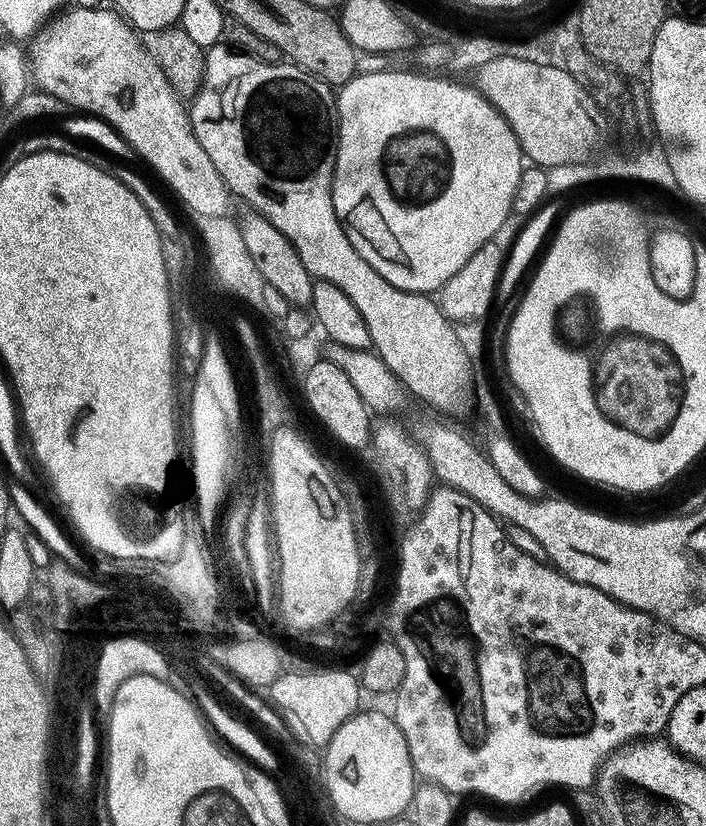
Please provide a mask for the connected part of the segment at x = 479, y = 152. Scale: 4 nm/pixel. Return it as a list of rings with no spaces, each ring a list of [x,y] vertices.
[[[389,70],[380,73],[359,73],[339,89],[336,96],[336,115],[338,117],[338,147],[336,150],[336,170],[332,173],[332,201],[334,210],[358,254],[394,286],[407,292],[432,294],[439,290],[447,280],[454,278],[462,266],[490,238],[494,238],[498,226],[512,215],[514,190],[518,190],[518,178],[522,171],[520,144],[514,138],[510,126],[489,100],[477,92],[475,87],[455,84],[443,80],[440,74],[425,74],[420,70]]]

